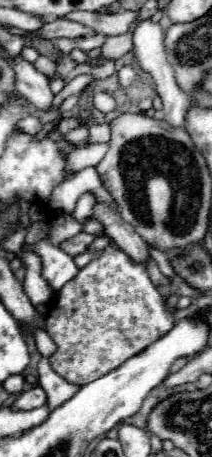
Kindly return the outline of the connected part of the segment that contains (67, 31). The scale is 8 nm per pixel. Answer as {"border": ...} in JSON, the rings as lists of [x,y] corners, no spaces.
{"border":[[[54,19],[54,21],[48,21],[40,33],[46,37],[46,39],[56,39],[56,37],[92,37],[96,35],[94,29],[82,25],[82,23],[76,23],[76,21],[70,21],[70,19]]]}

